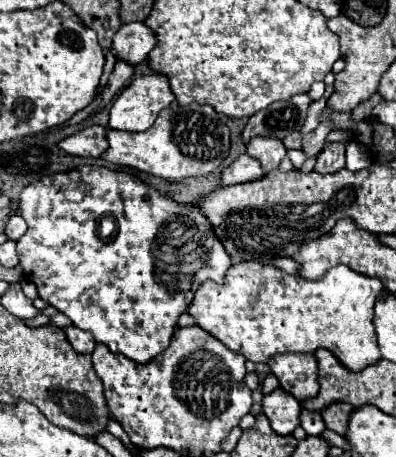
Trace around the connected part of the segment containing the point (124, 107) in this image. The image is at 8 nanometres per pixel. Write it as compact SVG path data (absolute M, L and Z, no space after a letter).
M164 75L136 77L112 103L110 127L128 133L146 131L158 113L174 103L174 93Z

